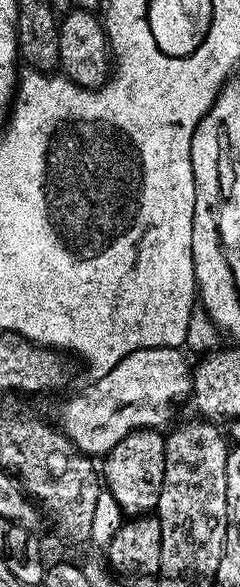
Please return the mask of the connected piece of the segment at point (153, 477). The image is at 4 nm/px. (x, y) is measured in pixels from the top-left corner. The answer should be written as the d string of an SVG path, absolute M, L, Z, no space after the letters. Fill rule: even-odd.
M139 428L126 434L126 438L122 438L122 442L118 442L118 446L111 448L103 457L103 487L114 496L125 517L135 518L151 513L155 509L162 494L162 478L166 474L165 439L163 431Z

